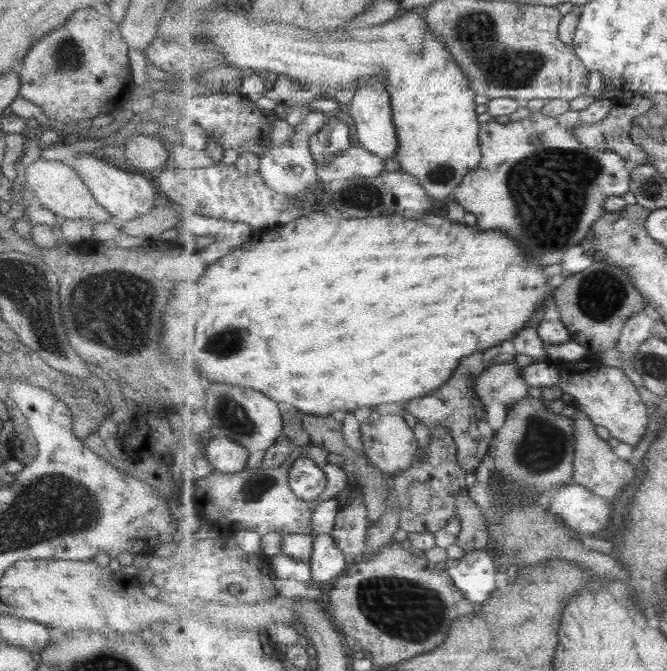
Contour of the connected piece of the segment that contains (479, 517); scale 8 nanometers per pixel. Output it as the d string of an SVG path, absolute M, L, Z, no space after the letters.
M467 491L457 492L455 495L457 512L461 520L461 534L457 545L467 553L489 549L491 533L489 533L488 518L484 516L483 509Z

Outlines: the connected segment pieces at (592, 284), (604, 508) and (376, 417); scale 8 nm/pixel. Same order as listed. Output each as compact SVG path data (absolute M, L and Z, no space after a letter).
M597 261L584 272L565 280L556 288L554 299L572 340L597 353L615 349L627 321L648 305L627 272L605 261Z
M573 483L559 488L552 496L548 510L563 523L585 534L597 534L611 524L613 506L605 497L591 492L586 486Z
M373 412L367 419L367 423L361 426L361 441L364 452L369 460L386 474L403 473L413 465L415 455L419 451L419 442L415 438L415 428L411 428L403 415L383 414Z

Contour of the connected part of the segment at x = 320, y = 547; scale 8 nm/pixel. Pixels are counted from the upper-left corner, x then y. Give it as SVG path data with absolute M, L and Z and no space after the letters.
M317 534L312 556L312 580L327 582L345 572L350 564L345 553L337 546L332 534Z

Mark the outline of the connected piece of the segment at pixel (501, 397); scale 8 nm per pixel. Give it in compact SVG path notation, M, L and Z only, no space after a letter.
M515 358L505 363L491 363L476 379L477 396L481 398L484 410L487 410L489 402L500 402L508 412L515 402L529 396L529 384L523 380Z

